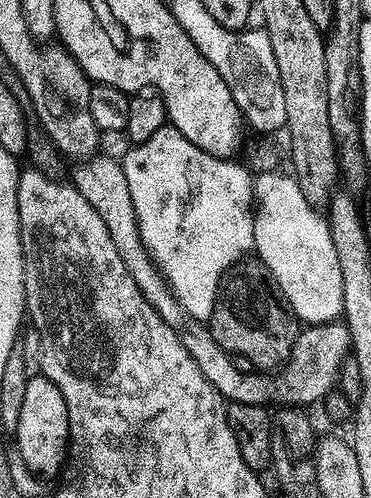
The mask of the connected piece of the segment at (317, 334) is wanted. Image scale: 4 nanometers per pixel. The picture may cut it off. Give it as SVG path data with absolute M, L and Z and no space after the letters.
M345 323L311 324L299 331L296 342L290 351L290 359L281 369L274 392L280 399L294 406L307 406L325 401L329 392L335 391L341 374L344 358L351 355L350 332Z

